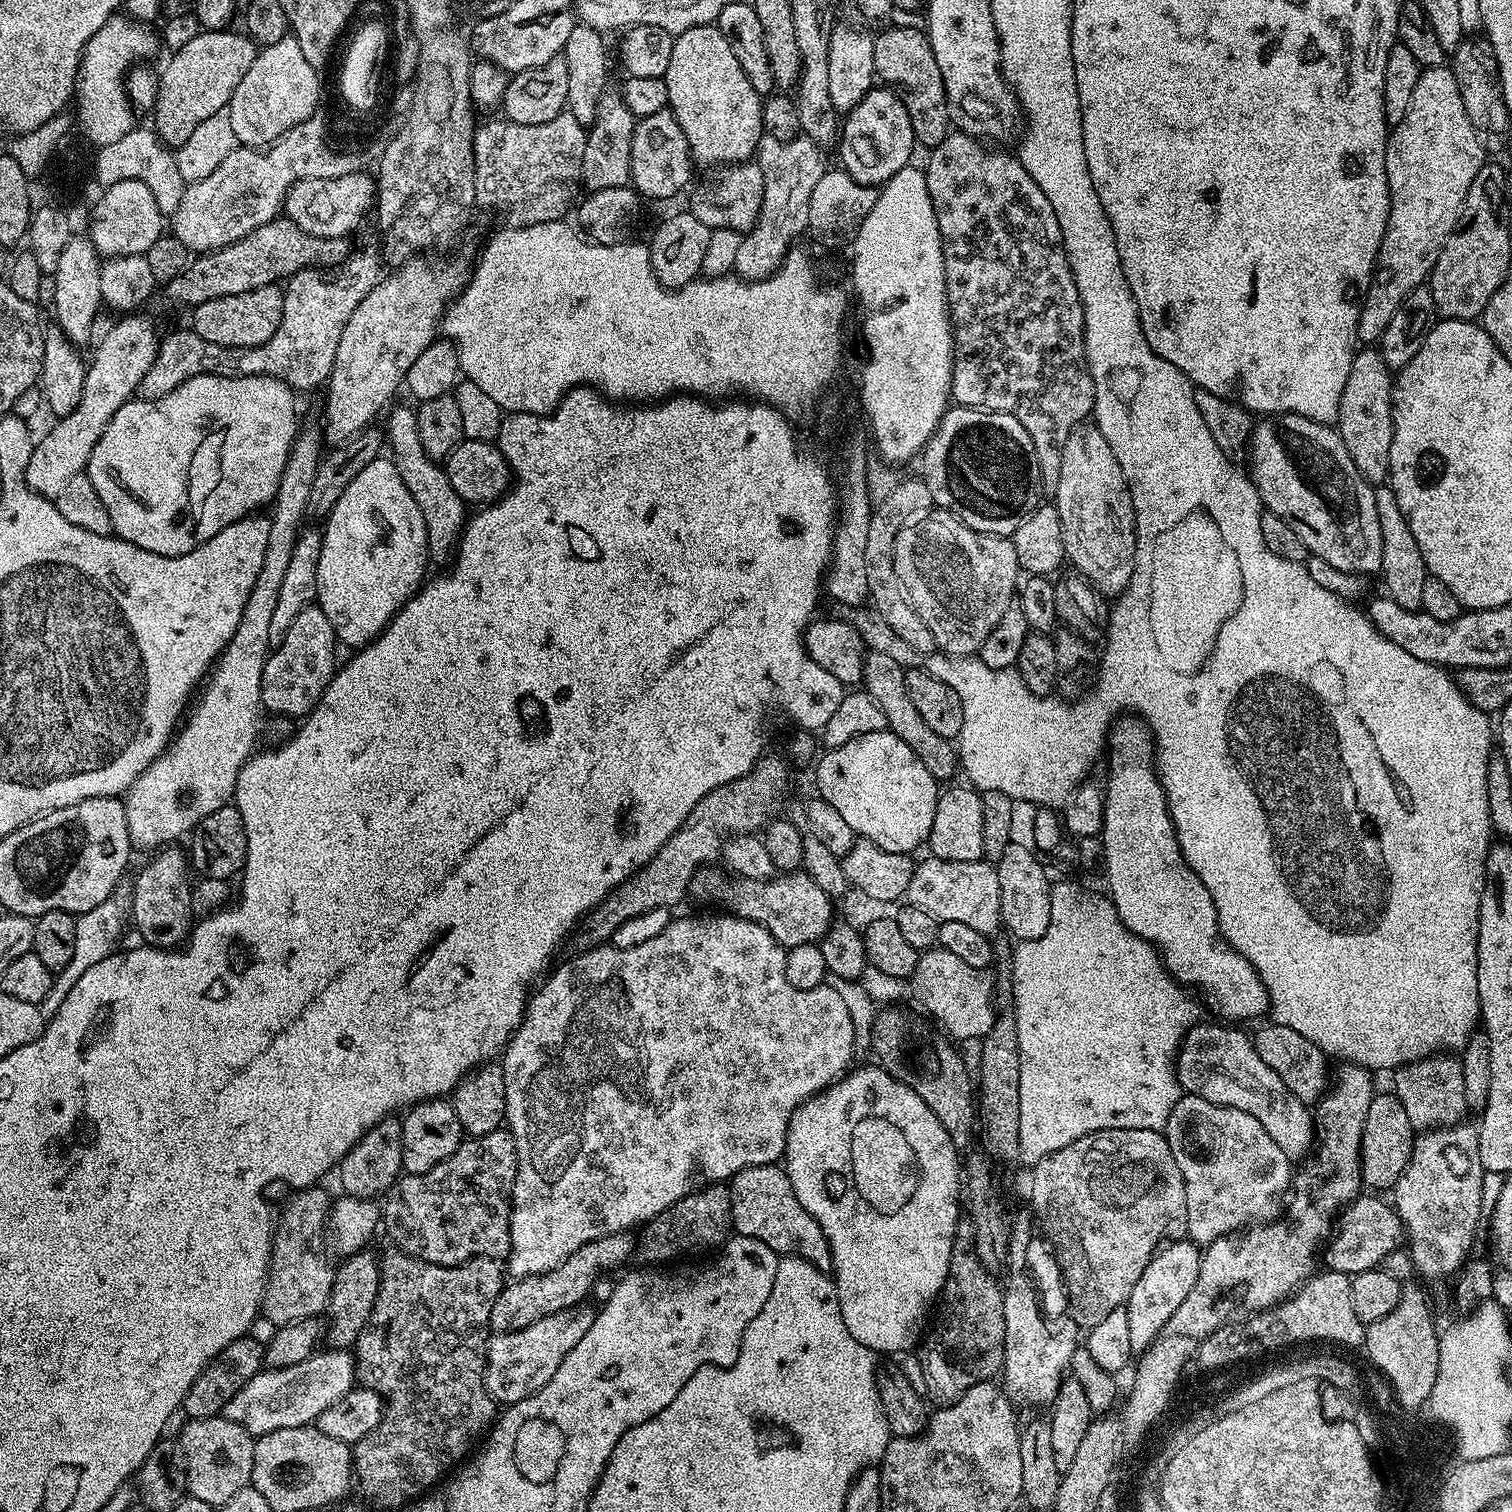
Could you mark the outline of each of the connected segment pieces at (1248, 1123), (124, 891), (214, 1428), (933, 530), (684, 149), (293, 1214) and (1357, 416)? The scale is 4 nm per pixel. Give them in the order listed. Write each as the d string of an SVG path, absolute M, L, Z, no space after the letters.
M1184 1094L1174 1110L1170 1110L1170 1118L1163 1133L1168 1137L1168 1145L1174 1154L1174 1162L1178 1162L1178 1170L1182 1170L1186 1186L1187 1239L1193 1244L1207 1246L1219 1236L1239 1233L1249 1226L1271 1222L1281 1215L1282 1197L1289 1191L1294 1168L1286 1154L1282 1154L1278 1142L1266 1134L1266 1126L1262 1126L1258 1118L1237 1108L1206 1102L1206 1098L1201 1096Z
M121 882L116 885L116 889L106 898L106 902L94 906L94 910L86 910L76 916L76 929L74 930L74 955L70 957L70 963L60 972L55 973L50 994L40 1003L40 1012L46 1018L55 1016L56 1011L66 1002L66 994L74 990L74 984L90 966L98 966L107 956L111 956L117 951L120 935L124 932L124 927L129 927L132 902L130 899L130 888L127 883Z
M222 1414L188 1420L185 1425L178 1435L178 1447L184 1455L187 1495L202 1498L202 1502L213 1506L230 1502L238 1490L249 1487L254 1470L255 1439L241 1424L230 1422Z
M931 507L926 514L915 517L896 530L896 540L892 543L892 570L896 581L906 593L912 609L926 622L932 635L932 643L945 657L975 656L982 642L998 626L1002 614L1014 602L1021 579L1018 554L1007 536L991 536L966 526L945 508Z
M663 108L658 110L658 114L637 119L630 146L630 184L641 197L674 199L684 187L687 189L693 183L692 168L694 161L690 142L686 142L686 134L682 134L682 126L678 126L678 118L674 118L671 108Z
M313 1186L293 1191L292 1197L285 1202L284 1209L281 1212L279 1209L274 1224L272 1261L268 1267L268 1281L264 1287L260 1311L277 1328L302 1322L302 1318L319 1317L328 1307L334 1268L333 1265L328 1265L329 1253L326 1251L330 1196L322 1189L323 1187Z
M1364 346L1353 355L1350 375L1342 389L1342 402L1338 406L1338 431L1354 466L1373 486L1388 480L1390 442L1392 441L1393 373L1386 366L1382 354L1375 347Z

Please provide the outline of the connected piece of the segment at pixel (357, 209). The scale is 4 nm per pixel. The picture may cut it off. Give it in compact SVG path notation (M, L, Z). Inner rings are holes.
M361 170L346 174L338 178L314 178L313 180L302 180L296 182L285 194L283 204L283 215L287 219L293 220L306 234L314 234L318 238L345 238L351 237L351 232L364 220L364 212L371 213L376 199L376 186L371 175L367 176L367 171Z

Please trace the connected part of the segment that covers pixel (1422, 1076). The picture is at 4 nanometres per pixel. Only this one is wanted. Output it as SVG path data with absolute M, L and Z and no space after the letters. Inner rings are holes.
M1433 1054L1423 1056L1412 1064L1395 1069L1396 1088L1394 1094L1406 1109L1406 1118L1417 1132L1427 1132L1433 1128L1447 1128L1450 1124L1461 1123L1469 1111L1463 1097L1462 1066L1452 1054Z

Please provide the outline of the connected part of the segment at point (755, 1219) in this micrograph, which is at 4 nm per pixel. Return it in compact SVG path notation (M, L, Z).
M776 1164L750 1166L732 1177L728 1193L732 1203L732 1227L739 1235L766 1242L777 1257L788 1258L793 1255L791 1252L797 1252L816 1268L832 1268L832 1251L826 1234L822 1234L822 1226L818 1226L802 1202L798 1202L798 1194L794 1194L794 1186L790 1186L783 1167Z

